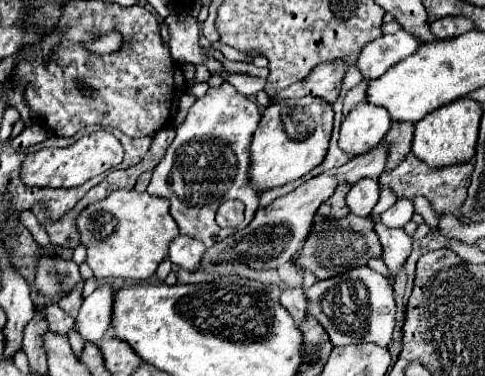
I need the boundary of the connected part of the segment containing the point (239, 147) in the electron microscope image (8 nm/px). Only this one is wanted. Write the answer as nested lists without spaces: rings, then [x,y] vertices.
[[[229,83],[209,89],[203,97],[199,97],[191,105],[185,123],[175,129],[177,131],[175,141],[169,145],[161,163],[153,169],[153,179],[147,189],[149,195],[165,197],[171,201],[171,215],[177,221],[181,235],[199,239],[207,247],[211,247],[217,241],[229,237],[233,231],[237,231],[237,229],[221,229],[215,223],[215,211],[225,199],[239,199],[245,203],[245,225],[249,225],[249,221],[253,219],[253,215],[257,211],[257,201],[259,201],[259,193],[251,187],[251,181],[247,175],[249,173],[249,145],[251,145],[251,137],[259,125],[259,119],[261,119],[261,113],[257,109],[257,105],[253,101],[249,101],[245,95],[239,95],[235,91],[235,87]]]

